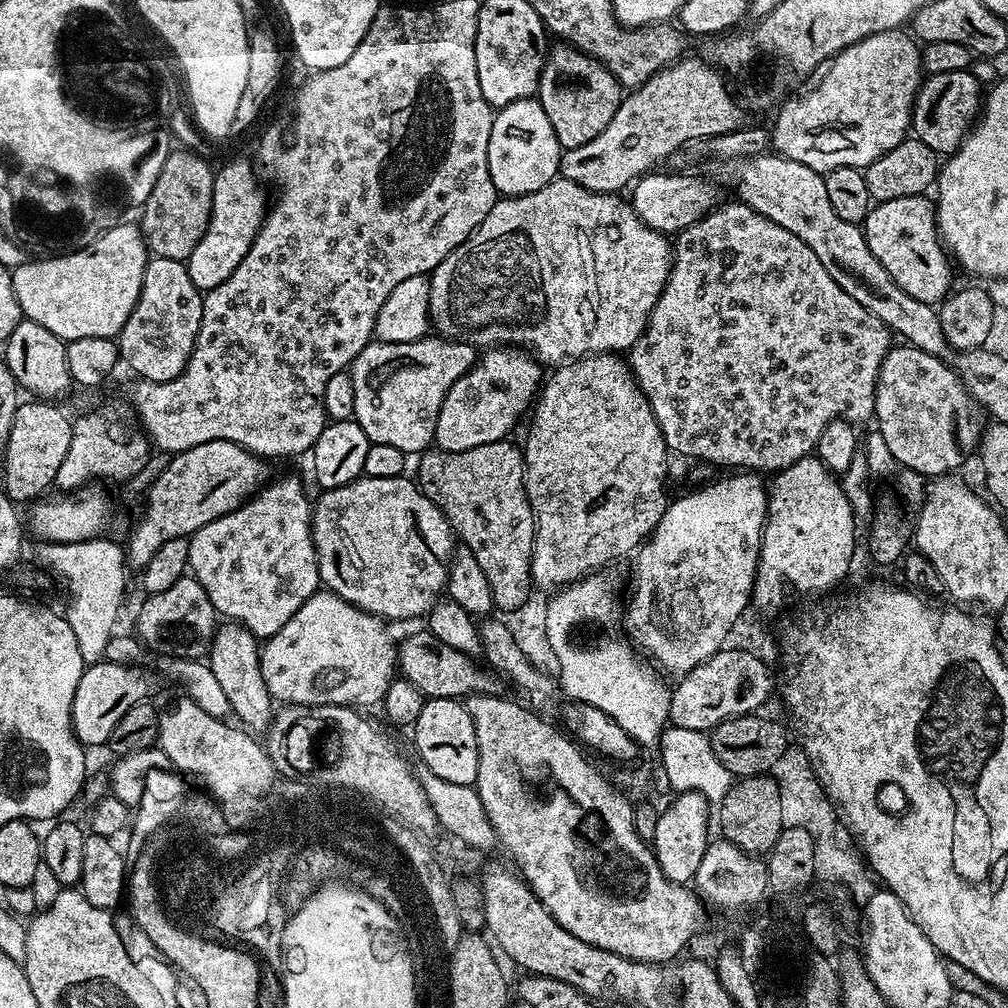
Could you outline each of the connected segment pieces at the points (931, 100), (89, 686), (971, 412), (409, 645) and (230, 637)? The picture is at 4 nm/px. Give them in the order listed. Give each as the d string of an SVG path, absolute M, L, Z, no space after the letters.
M953 70L950 74L925 75L912 107L911 135L937 154L951 154L964 139L982 107L982 88L975 71Z
M105 659L85 667L74 693L72 710L72 733L81 744L89 749L96 748L99 744L100 747L107 745L110 734L114 734L114 726L122 722L122 714L126 714L126 710L135 704L149 699L152 680L144 676L144 670L140 666L112 664Z
M893 346L888 349L886 358L882 362L882 366L878 370L878 378L876 379L876 397L874 398L874 410L876 411L874 417L874 424L883 438L886 438L887 449L893 455L895 463L901 469L908 469L916 471L918 475L925 478L935 478L938 476L947 476L955 473L955 468L960 468L964 464L964 459L968 455L977 451L980 434L982 431L982 423L980 424L980 416L982 417L982 409L979 404L972 398L972 393L966 390L966 386L960 380L960 376L948 364L944 364L938 358L934 358L934 354L926 354L926 350L918 350L911 346Z
M427 630L416 632L413 636L406 637L405 640L401 639L398 644L399 675L410 681L425 698L433 700L438 698L455 700L472 695L501 695L501 677L495 671L485 667L483 663L480 663L481 665L476 663L480 662L462 654L462 650L454 650L454 646L446 646L446 642L438 642L438 638L434 638Z
M224 622L217 627L206 657L206 663L229 699L231 715L237 716L235 719L253 734L267 733L274 724L274 701L262 678L260 649L261 645L252 631L235 622Z

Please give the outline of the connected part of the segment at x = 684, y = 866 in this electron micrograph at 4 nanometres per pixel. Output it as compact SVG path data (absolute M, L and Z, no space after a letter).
M698 791L682 792L672 797L674 797L672 805L659 813L657 829L650 844L655 851L658 866L662 866L664 876L670 878L670 882L691 885L702 862L702 854L706 854L710 843L710 835L708 836L710 803Z

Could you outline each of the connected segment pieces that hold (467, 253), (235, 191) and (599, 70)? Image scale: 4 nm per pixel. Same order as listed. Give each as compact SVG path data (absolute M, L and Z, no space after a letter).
M563 178L551 180L542 190L534 190L521 196L506 196L497 199L496 205L482 218L482 222L445 258L442 263L430 273L430 306L428 319L431 327L446 340L462 340L465 344L475 346L480 350L495 349L497 346L515 346L525 349L539 361L541 365L559 366L569 358L590 356L597 352L613 354L627 353L636 345L638 338L648 324L650 314L662 294L672 269L673 245L663 232L654 230L638 218L631 203L623 195L611 192L591 192L586 186L578 186L578 182L570 182Z
M232 160L229 164L224 164L221 168L217 167L215 169L214 198L212 199L212 209L210 210L210 222L206 226L206 234L202 234L198 246L194 246L194 250L188 255L186 261L190 282L194 282L194 286L199 288L201 293L206 294L210 290L214 290L219 284L226 282L226 278L230 278L230 274L234 274L234 270L238 270L238 262L242 262L242 258L246 258L246 254L250 250L258 230L264 224L266 215L264 192L256 185L257 169L254 164L253 168L248 160Z
M571 44L557 45L547 53L538 99L542 110L546 110L546 118L550 118L550 126L554 126L561 149L565 150L585 145L610 126L610 118L614 118L614 110L618 110L622 99L622 89L602 62L579 52Z

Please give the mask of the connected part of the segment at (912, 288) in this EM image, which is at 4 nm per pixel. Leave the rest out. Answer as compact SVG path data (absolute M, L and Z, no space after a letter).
M927 195L881 200L868 209L862 227L870 254L886 266L890 278L894 278L894 282L898 282L910 298L936 306L949 295L953 287L954 264L940 241L940 232L936 228L936 207Z

